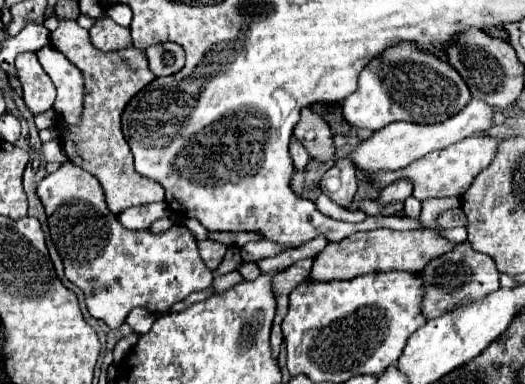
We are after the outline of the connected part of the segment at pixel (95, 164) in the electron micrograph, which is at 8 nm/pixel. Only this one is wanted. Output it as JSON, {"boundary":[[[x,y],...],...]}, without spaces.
{"boundary":[[[60,20],[60,26],[50,34],[50,46],[62,52],[84,76],[84,106],[80,124],[74,126],[58,126],[60,144],[68,156],[68,160],[100,182],[108,210],[112,214],[120,214],[126,208],[162,202],[164,188],[158,182],[152,182],[144,176],[138,176],[132,164],[132,152],[122,134],[122,112],[130,98],[138,94],[148,82],[156,76],[150,72],[148,80],[148,64],[144,52],[138,48],[126,48],[116,52],[102,52],[92,46],[88,30],[82,28],[76,20]]]}

